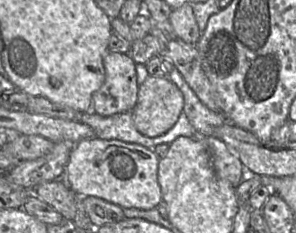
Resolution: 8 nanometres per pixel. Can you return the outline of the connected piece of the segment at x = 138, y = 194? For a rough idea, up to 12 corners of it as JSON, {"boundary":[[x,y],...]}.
{"boundary":[[84,139],[63,177],[78,196],[123,209],[163,201],[160,158],[121,140]]}

